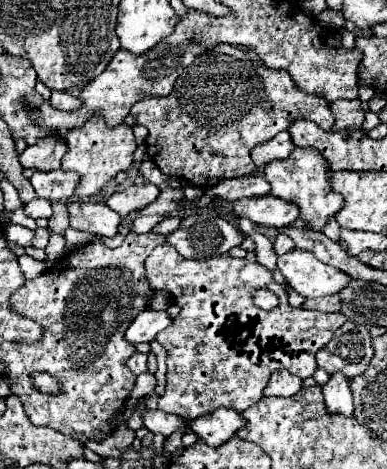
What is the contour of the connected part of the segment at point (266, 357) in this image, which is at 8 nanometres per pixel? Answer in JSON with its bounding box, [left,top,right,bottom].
[145,244,347,420]

